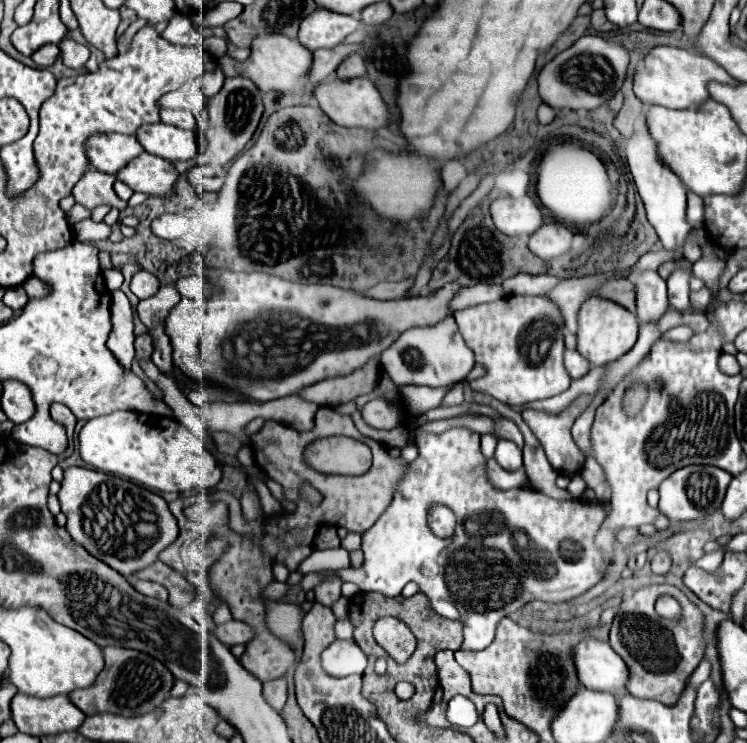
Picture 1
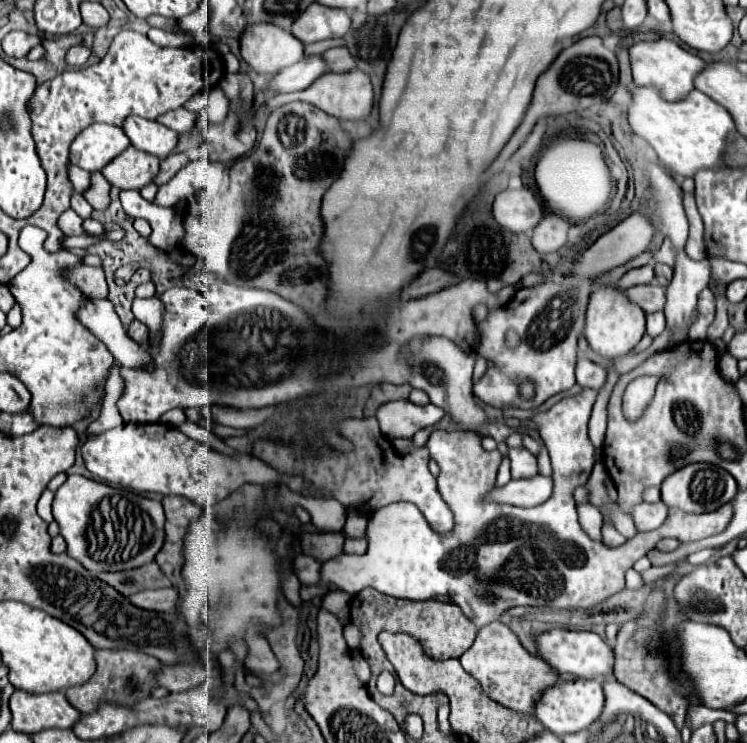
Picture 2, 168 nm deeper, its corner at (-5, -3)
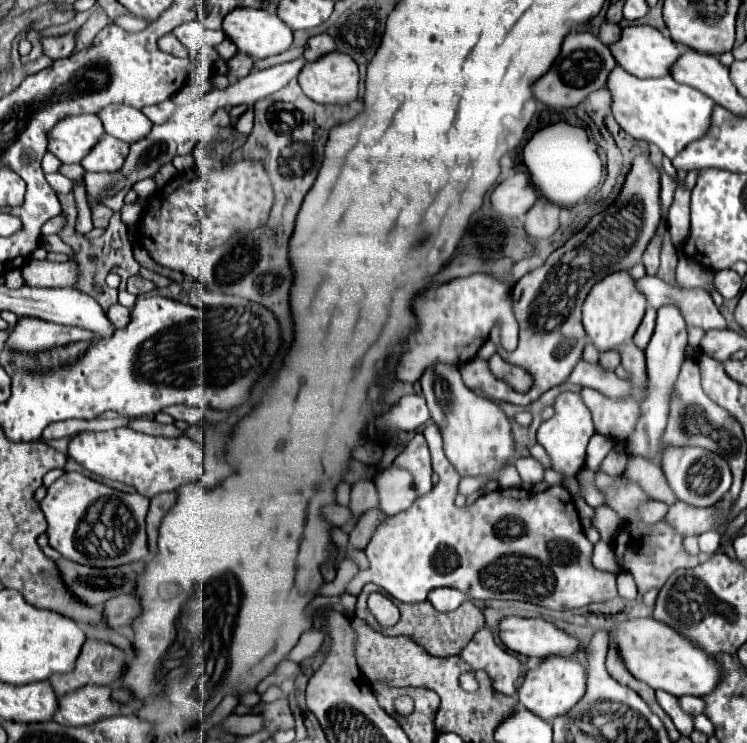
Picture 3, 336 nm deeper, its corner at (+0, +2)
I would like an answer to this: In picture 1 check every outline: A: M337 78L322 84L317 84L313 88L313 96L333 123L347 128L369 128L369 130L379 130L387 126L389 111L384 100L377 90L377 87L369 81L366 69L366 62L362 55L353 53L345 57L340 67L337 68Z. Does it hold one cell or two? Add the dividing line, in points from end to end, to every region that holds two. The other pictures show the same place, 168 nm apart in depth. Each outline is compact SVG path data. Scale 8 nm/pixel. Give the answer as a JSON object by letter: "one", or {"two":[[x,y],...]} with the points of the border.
{"A":{"two":[[365,75],[349,79],[337,78]]}}

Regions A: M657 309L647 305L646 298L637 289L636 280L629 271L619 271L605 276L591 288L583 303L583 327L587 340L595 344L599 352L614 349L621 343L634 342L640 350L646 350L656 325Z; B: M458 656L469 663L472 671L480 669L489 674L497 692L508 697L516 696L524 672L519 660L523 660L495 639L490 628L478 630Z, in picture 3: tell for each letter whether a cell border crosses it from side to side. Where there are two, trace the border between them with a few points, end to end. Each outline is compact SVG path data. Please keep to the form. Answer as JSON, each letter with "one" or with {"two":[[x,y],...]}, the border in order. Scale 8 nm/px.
{"A":{"two":[[647,305],[642,319],[631,338],[632,340]]},"B":"one"}

